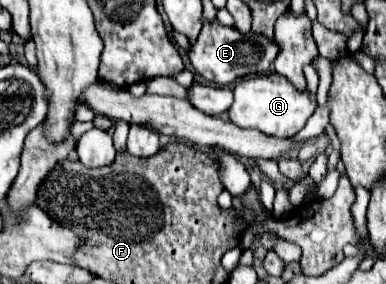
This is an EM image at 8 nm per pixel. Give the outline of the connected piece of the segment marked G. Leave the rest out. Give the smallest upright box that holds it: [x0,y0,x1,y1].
[228,72,316,138]

